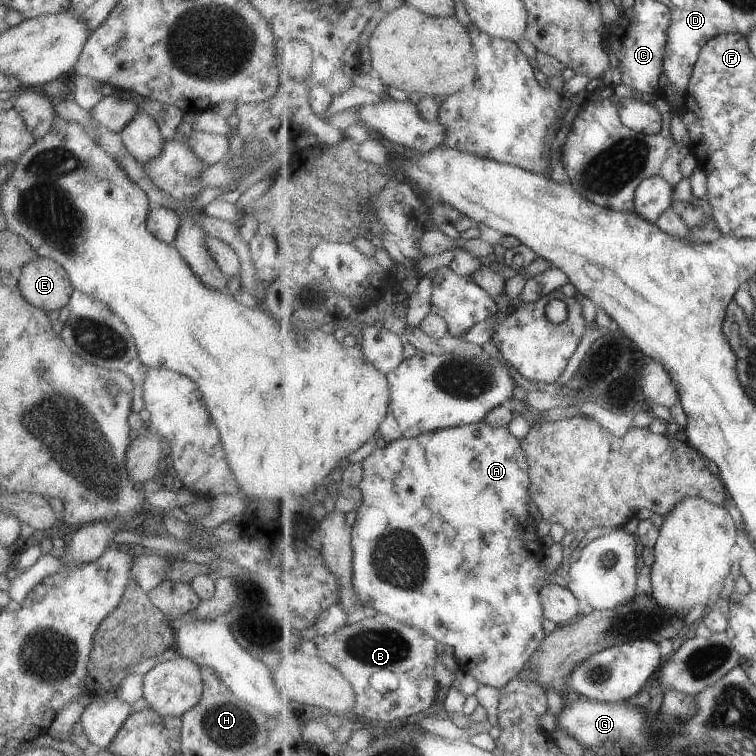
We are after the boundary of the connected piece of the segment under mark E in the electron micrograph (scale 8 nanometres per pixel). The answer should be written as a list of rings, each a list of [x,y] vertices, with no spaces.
[[[37,257],[17,275],[22,296],[46,312],[66,307],[75,289],[66,270],[49,258]]]

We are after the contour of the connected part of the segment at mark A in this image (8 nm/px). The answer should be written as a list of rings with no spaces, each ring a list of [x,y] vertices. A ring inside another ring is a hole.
[[[482,421],[467,425],[460,425],[457,427],[450,427],[440,430],[435,430],[434,432],[424,433],[420,436],[412,438],[401,438],[394,442],[387,444],[383,448],[376,448],[369,457],[364,461],[366,478],[362,481],[361,489],[364,491],[364,506],[360,508],[357,513],[357,518],[354,530],[354,546],[355,546],[355,567],[354,567],[354,588],[356,588],[356,594],[358,594],[358,604],[360,606],[372,606],[378,613],[390,614],[392,618],[400,620],[400,622],[409,623],[410,626],[420,627],[424,629],[427,633],[433,635],[434,638],[440,642],[440,644],[446,644],[446,646],[453,646],[455,648],[455,656],[460,660],[462,670],[473,675],[480,683],[486,683],[490,686],[495,686],[496,688],[504,688],[508,686],[510,681],[518,678],[525,670],[526,666],[529,665],[530,660],[534,654],[542,648],[542,644],[546,640],[546,632],[544,632],[544,619],[545,619],[545,607],[542,602],[542,589],[548,582],[548,578],[552,576],[548,570],[544,569],[544,551],[547,540],[544,540],[538,534],[538,523],[530,514],[530,508],[532,508],[533,498],[530,494],[530,488],[532,484],[531,477],[531,466],[529,454],[526,452],[525,446],[522,444],[521,440],[518,440],[512,432],[510,432],[509,427],[497,427],[491,425],[489,422]]]

